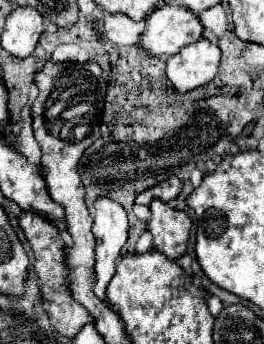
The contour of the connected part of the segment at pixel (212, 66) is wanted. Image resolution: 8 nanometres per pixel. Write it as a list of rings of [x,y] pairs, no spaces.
[[[201,37],[167,59],[167,77],[179,93],[209,83],[219,67],[221,51],[215,43]]]

